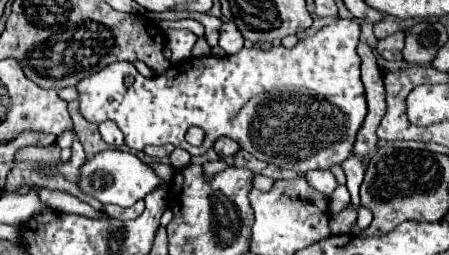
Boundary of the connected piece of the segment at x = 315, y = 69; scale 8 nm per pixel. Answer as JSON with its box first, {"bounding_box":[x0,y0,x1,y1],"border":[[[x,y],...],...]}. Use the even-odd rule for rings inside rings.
{"bounding_box":[77,19,367,173],"border":[[[337,19],[317,31],[313,37],[299,41],[293,49],[285,49],[283,45],[273,47],[271,51],[243,47],[239,53],[225,57],[189,57],[187,61],[171,65],[167,73],[159,73],[151,79],[139,75],[131,63],[115,61],[99,73],[77,83],[79,113],[95,125],[107,119],[115,121],[125,135],[125,145],[135,151],[141,151],[145,145],[171,143],[189,151],[191,155],[203,155],[219,137],[229,137],[253,157],[273,163],[281,169],[293,169],[297,173],[307,173],[311,169],[331,169],[351,155],[355,135],[367,113],[365,89],[359,79],[359,55],[355,51],[360,32],[357,19]],[[125,75],[133,75],[135,83],[125,87]],[[193,125],[205,131],[205,141],[201,147],[191,147],[185,141],[185,133]]]}

